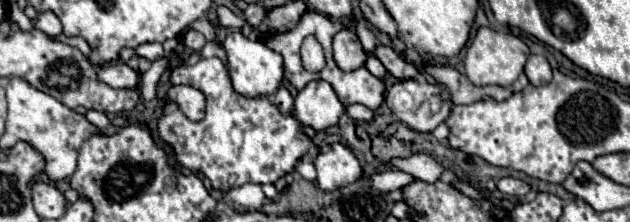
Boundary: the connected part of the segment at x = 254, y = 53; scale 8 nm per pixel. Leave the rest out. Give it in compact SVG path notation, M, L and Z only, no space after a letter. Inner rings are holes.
M233 32L223 40L223 48L229 58L229 76L233 88L245 98L257 96L273 96L283 82L283 56L271 48L267 48L261 40L249 40L241 32Z

